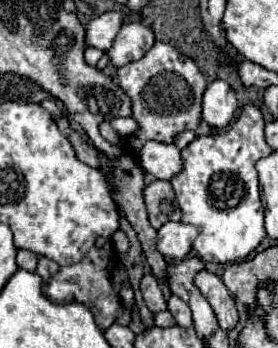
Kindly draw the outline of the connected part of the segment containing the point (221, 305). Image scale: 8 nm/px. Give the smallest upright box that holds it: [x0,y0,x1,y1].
[195,269,239,331]

